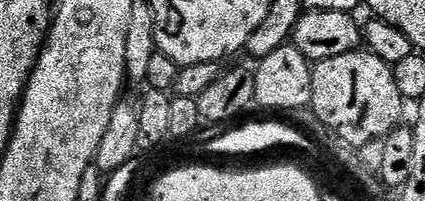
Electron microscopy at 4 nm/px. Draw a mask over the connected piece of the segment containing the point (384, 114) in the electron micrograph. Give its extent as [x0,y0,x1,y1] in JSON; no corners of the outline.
[310,48,404,148]

